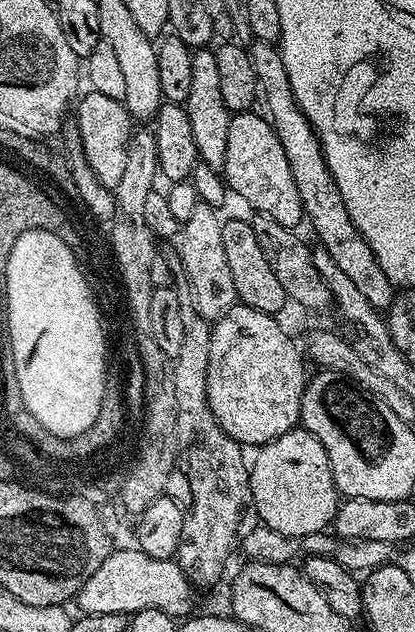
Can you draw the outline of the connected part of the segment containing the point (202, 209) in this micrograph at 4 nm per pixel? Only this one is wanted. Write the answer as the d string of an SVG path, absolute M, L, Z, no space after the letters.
M199 203L191 217L181 222L179 245L176 246L176 252L184 263L184 271L188 271L188 283L192 283L197 310L211 323L224 316L238 301L236 283L232 283L232 271L228 271L228 258L224 256L223 218L218 215L217 208Z

